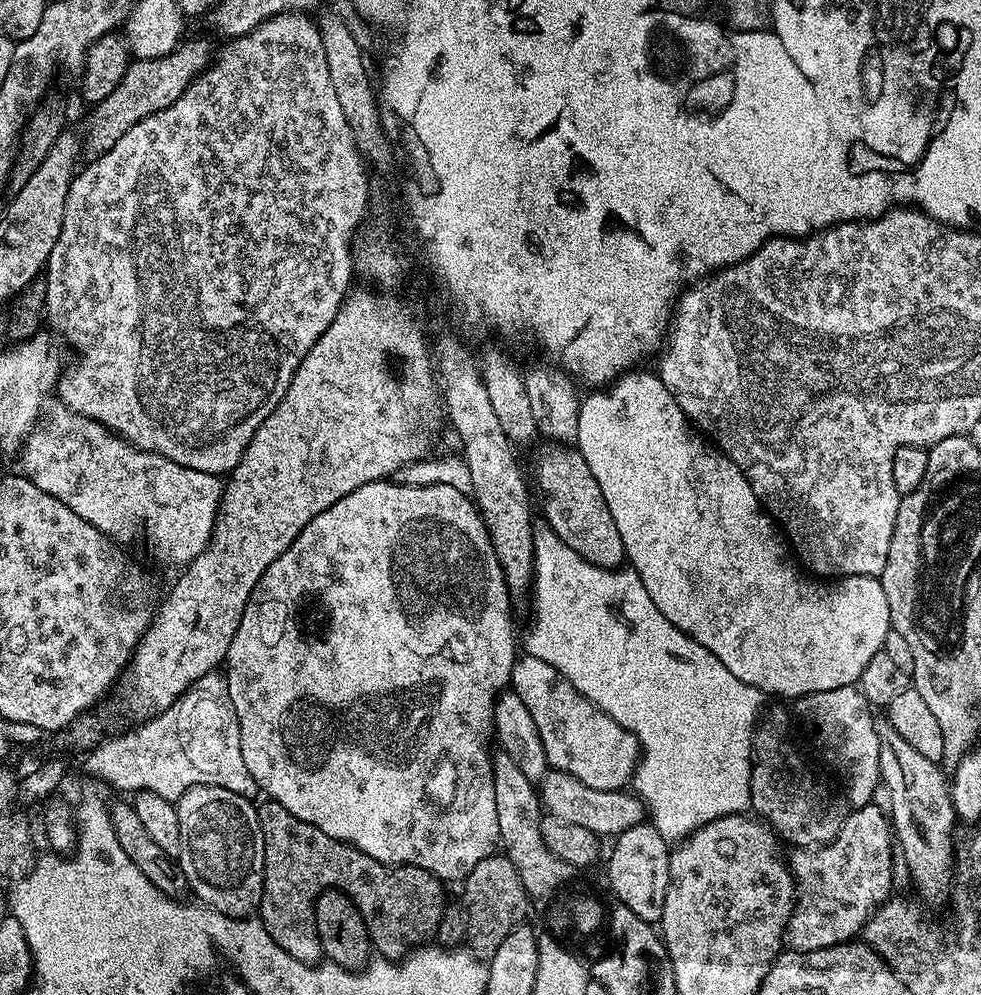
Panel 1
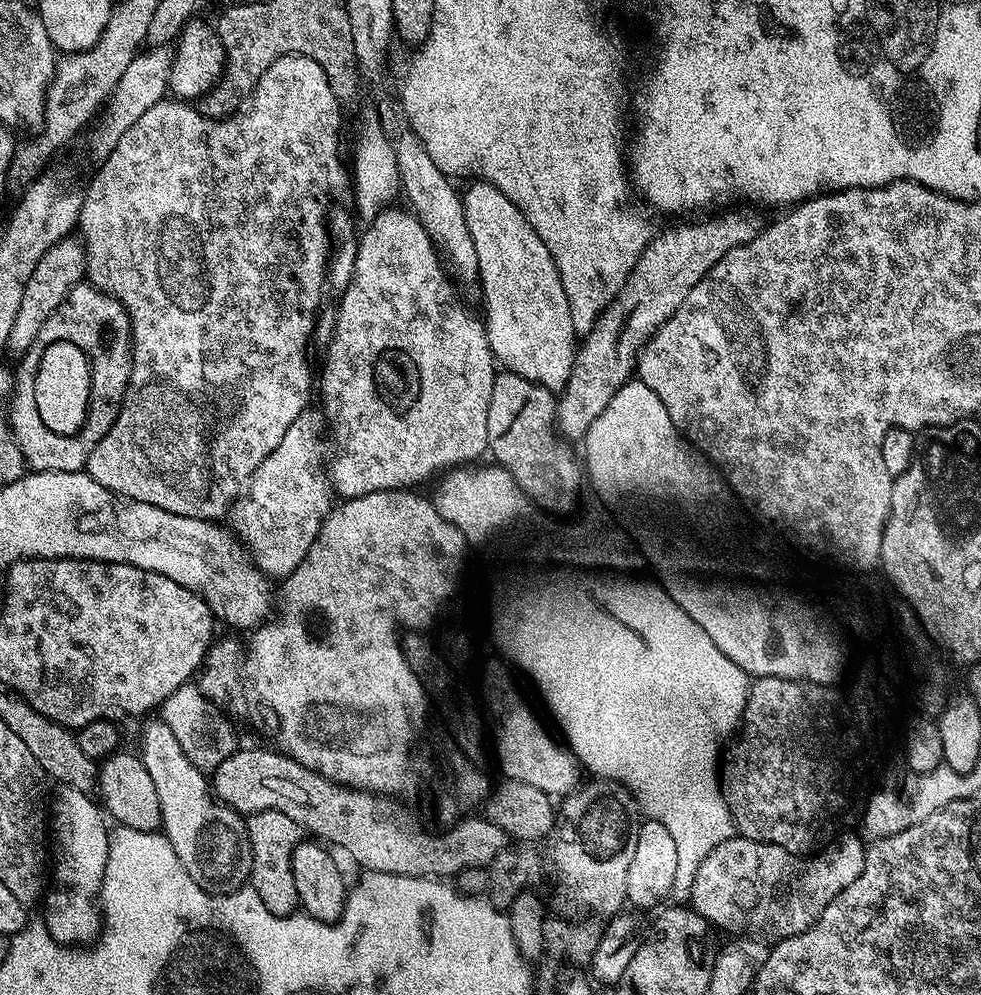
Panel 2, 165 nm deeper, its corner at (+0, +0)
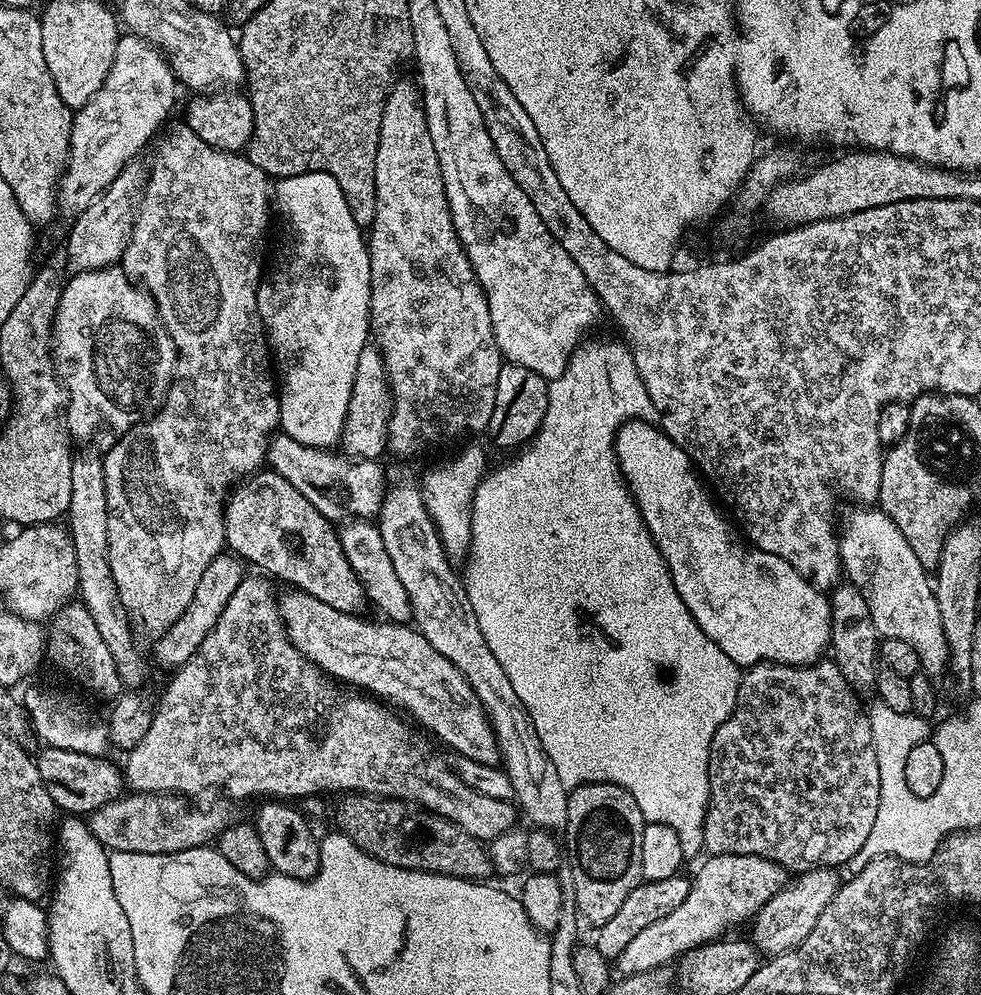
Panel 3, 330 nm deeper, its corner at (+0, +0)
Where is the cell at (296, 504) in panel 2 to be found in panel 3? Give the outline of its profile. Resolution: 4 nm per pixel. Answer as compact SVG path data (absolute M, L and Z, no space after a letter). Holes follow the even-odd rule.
M365 346L358 358L356 385L350 398L348 413L344 419L344 429L338 441L343 455L357 460L379 461L380 455L386 452L388 442L388 417L392 407L392 390L388 374L384 370L384 358L379 348Z

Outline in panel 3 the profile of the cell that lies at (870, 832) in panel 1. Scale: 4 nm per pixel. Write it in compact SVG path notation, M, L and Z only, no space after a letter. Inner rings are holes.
M722 854L721 856L709 855L708 861L701 866L696 872L696 877L691 877L688 893L686 898L682 898L682 903L674 910L670 910L670 914L666 914L666 918L658 918L658 922L650 922L650 926L646 926L646 930L642 930L637 934L626 950L622 950L622 954L615 957L614 968L618 973L628 978L636 978L641 974L648 974L651 968L656 968L667 962L671 956L674 958L685 954L692 948L696 948L707 941L715 941L717 938L723 937L727 928L732 928L735 924L751 921L760 908L770 901L772 895L778 894L782 887L788 884L790 880L789 873L781 866L775 864L772 860L767 860L761 856L747 856L746 854Z

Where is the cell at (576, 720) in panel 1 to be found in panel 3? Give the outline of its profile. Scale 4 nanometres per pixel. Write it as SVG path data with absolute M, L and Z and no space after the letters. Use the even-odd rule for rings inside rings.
M288 591L290 592L285 596L281 595L278 600L284 629L288 632L290 642L303 656L316 664L321 673L337 681L345 680L348 684L357 684L360 687L357 689L373 697L383 698L385 701L397 700L398 703L405 704L422 723L429 724L450 747L457 748L460 756L469 756L474 762L482 762L486 766L497 766L501 763L500 747L492 724L484 713L484 703L480 701L480 695L472 689L471 682L464 677L462 670L450 658L434 650L434 646L430 646L430 642L420 630L411 623L374 624L370 620L363 620L363 615L334 610L334 606L326 606L326 602L318 602L318 598L306 592Z

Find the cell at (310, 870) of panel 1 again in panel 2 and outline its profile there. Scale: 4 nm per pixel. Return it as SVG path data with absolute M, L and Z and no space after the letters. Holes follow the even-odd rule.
M278 810L253 812L247 817L248 837L252 851L252 879L250 886L262 898L266 910L275 916L291 916L297 911L300 899L298 890L294 890L292 873L292 851L301 843L302 829L286 814Z

